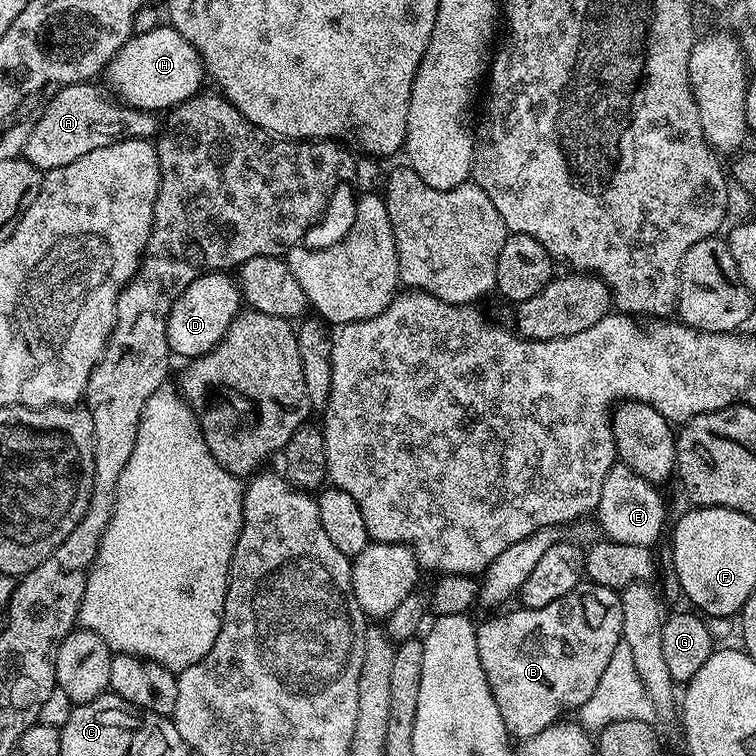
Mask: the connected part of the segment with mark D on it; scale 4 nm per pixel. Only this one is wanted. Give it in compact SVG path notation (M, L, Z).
M208 270L196 277L174 302L168 315L166 334L168 350L173 357L195 358L204 356L226 334L230 322L242 310L240 286L220 270Z

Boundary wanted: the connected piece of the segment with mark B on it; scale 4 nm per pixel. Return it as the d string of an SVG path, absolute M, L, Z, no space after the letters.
M582 582L570 594L550 602L550 606L538 606L537 608L517 607L517 612L508 612L505 616L496 616L493 620L482 623L476 629L476 641L478 642L478 658L482 658L482 670L486 672L486 682L494 696L494 702L498 704L498 714L502 714L502 722L506 722L506 730L509 737L517 741L530 738L538 734L538 730L546 730L546 726L557 723L561 719L563 712L578 710L590 694L594 694L594 686L602 679L602 673L606 670L606 665L610 663L610 658L614 654L614 646L622 638L622 602L617 589L598 586L591 582Z

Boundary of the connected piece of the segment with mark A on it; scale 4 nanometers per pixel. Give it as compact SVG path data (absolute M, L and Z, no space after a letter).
M85 82L60 88L43 105L22 153L23 159L30 161L41 173L70 166L70 162L82 158L82 154L90 154L90 150L98 150L98 146L110 146L115 140L152 140L157 135L157 117L153 113L131 108L113 98L103 87L95 88L94 85Z

